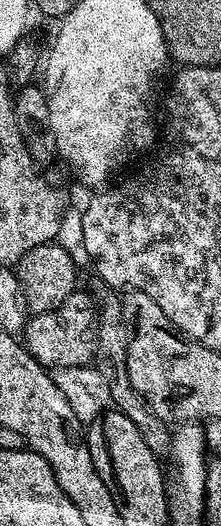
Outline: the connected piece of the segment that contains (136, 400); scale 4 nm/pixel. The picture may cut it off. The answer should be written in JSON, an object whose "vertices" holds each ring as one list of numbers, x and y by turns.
{"vertices":[[118,294,111,295,98,312,97,345,93,360,95,368,103,375,103,379,107,379,107,387,113,396,116,412,127,415,127,419,131,419,131,423,139,427,145,442,157,445,153,437,171,437,171,433,166,422,160,421,154,413,150,413,145,400,135,391,135,387,131,387,131,379,127,375,126,347,127,329,123,323,121,297]]}

